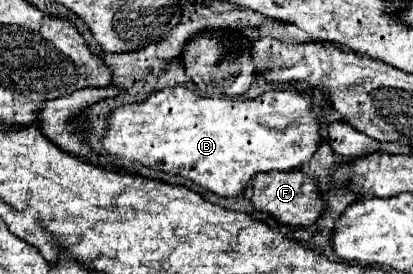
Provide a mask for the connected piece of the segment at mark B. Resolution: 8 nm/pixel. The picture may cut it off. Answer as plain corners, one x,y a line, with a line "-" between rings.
184,86
162,88
146,96
146,100
136,104
124,104
112,110
108,116
108,130
102,138
102,148
130,162
140,162
148,168
168,172
172,176
182,176
200,188
214,192
218,196
238,196
256,172
272,170
292,170
310,160
320,142
320,120
334,122
342,120
340,114
330,110
328,114
318,114
310,100
294,90
268,90
258,98
246,100
238,98
206,98
190,92

